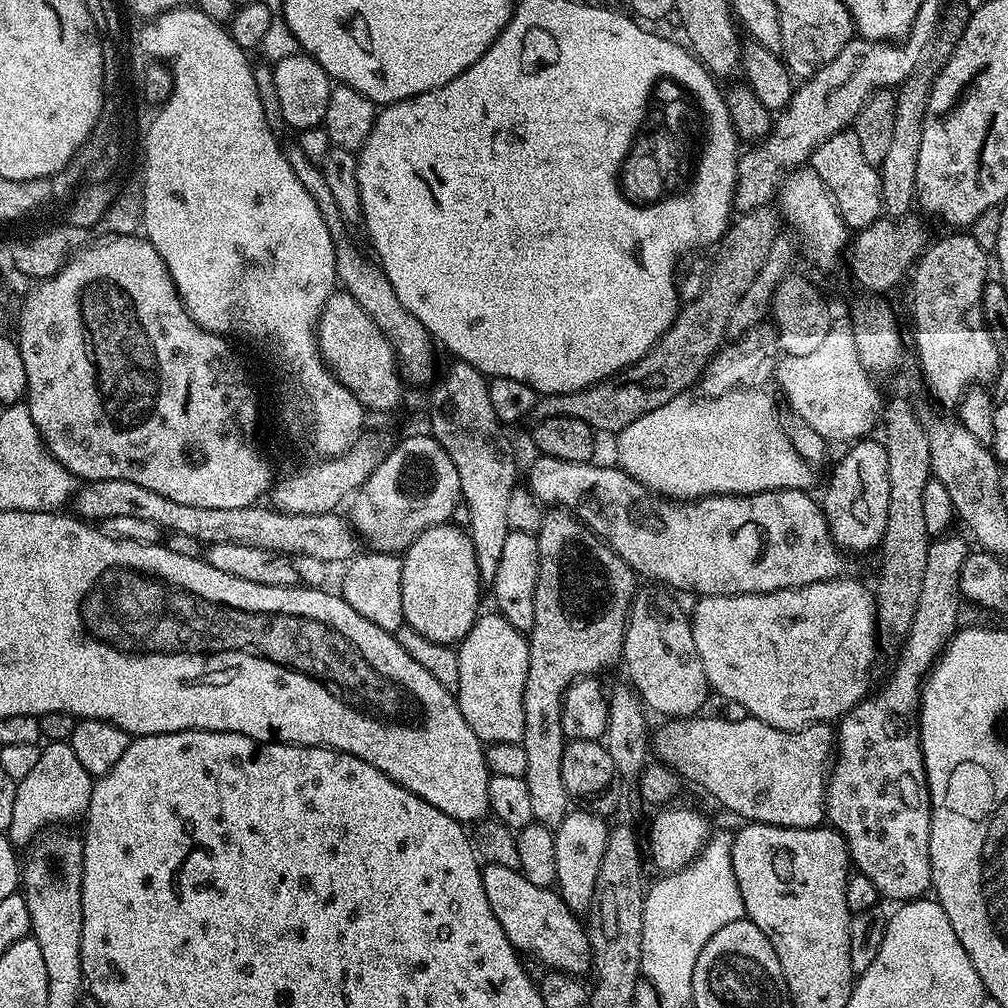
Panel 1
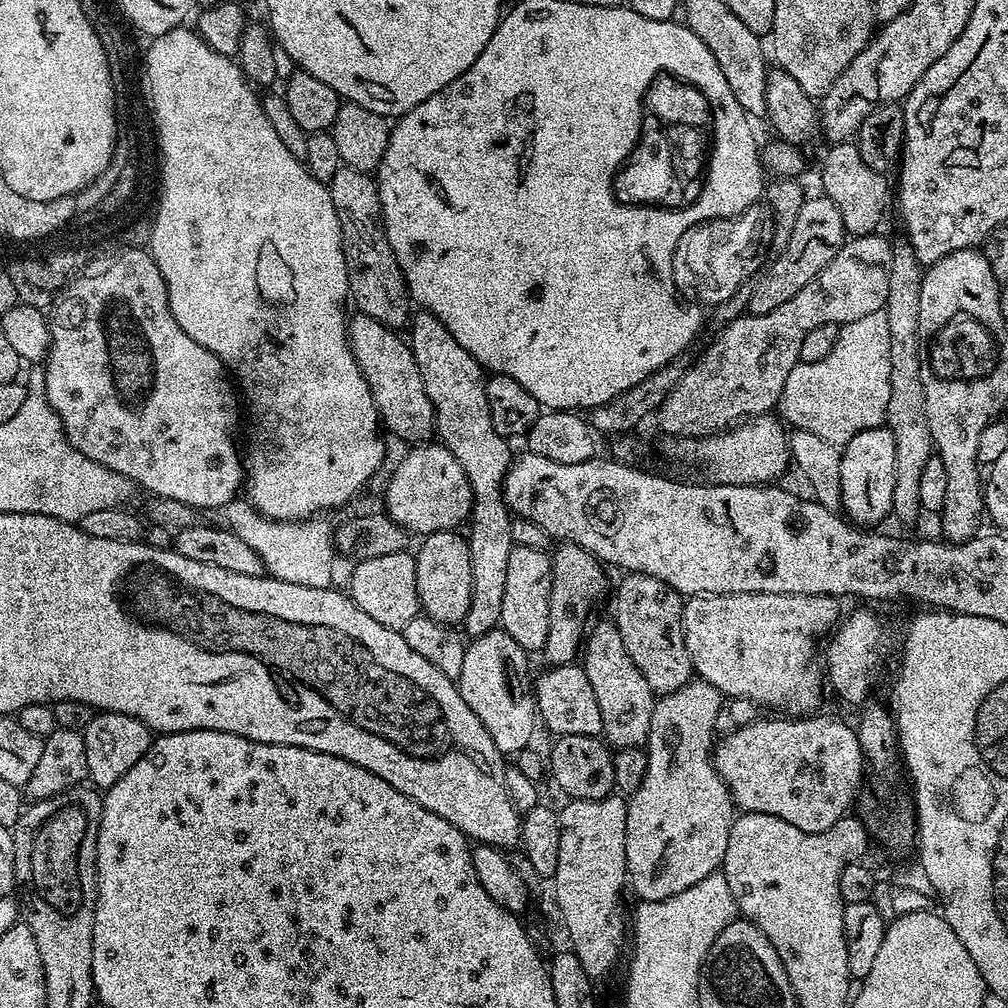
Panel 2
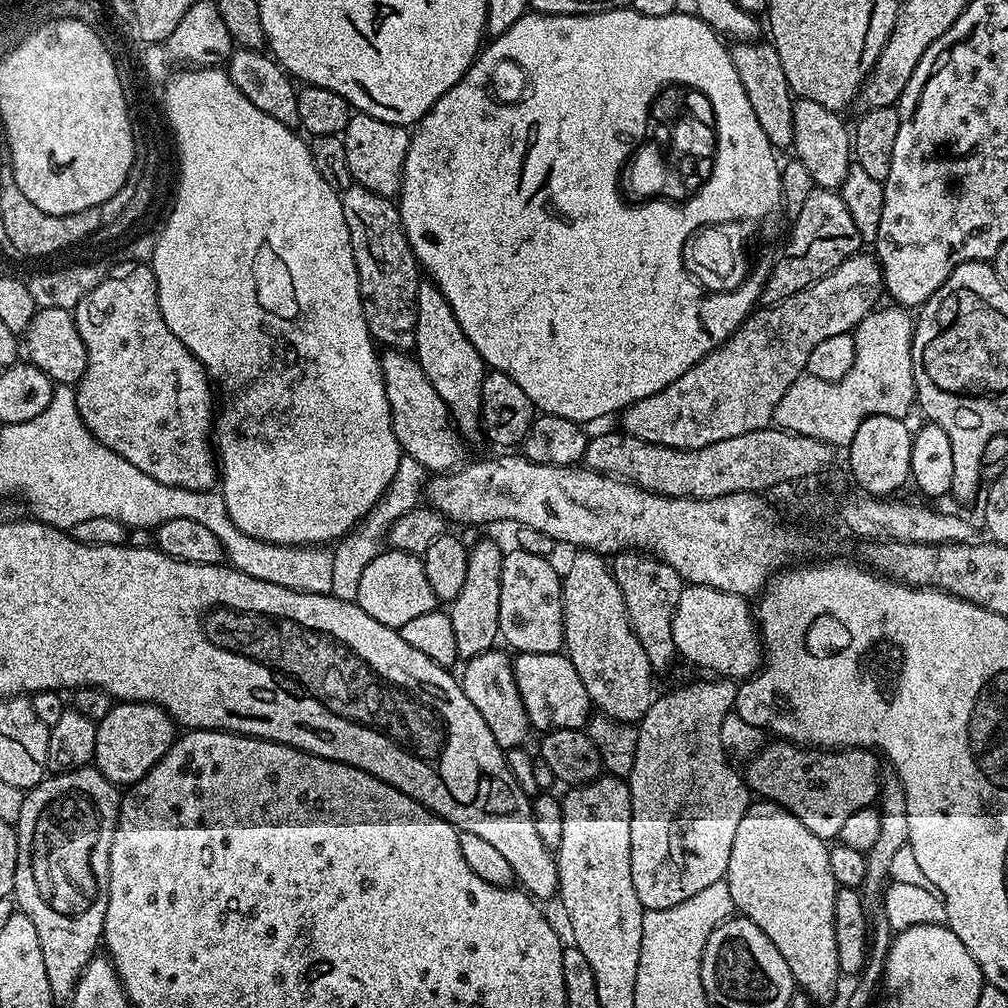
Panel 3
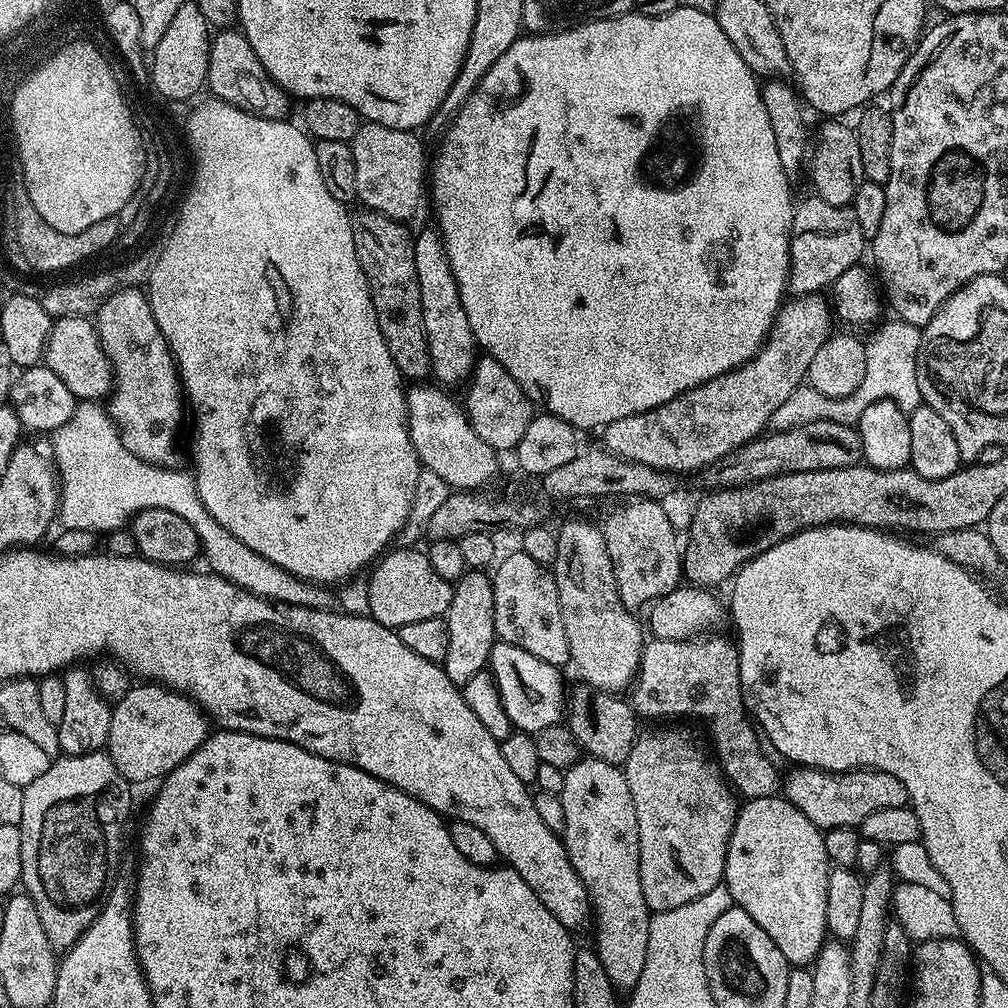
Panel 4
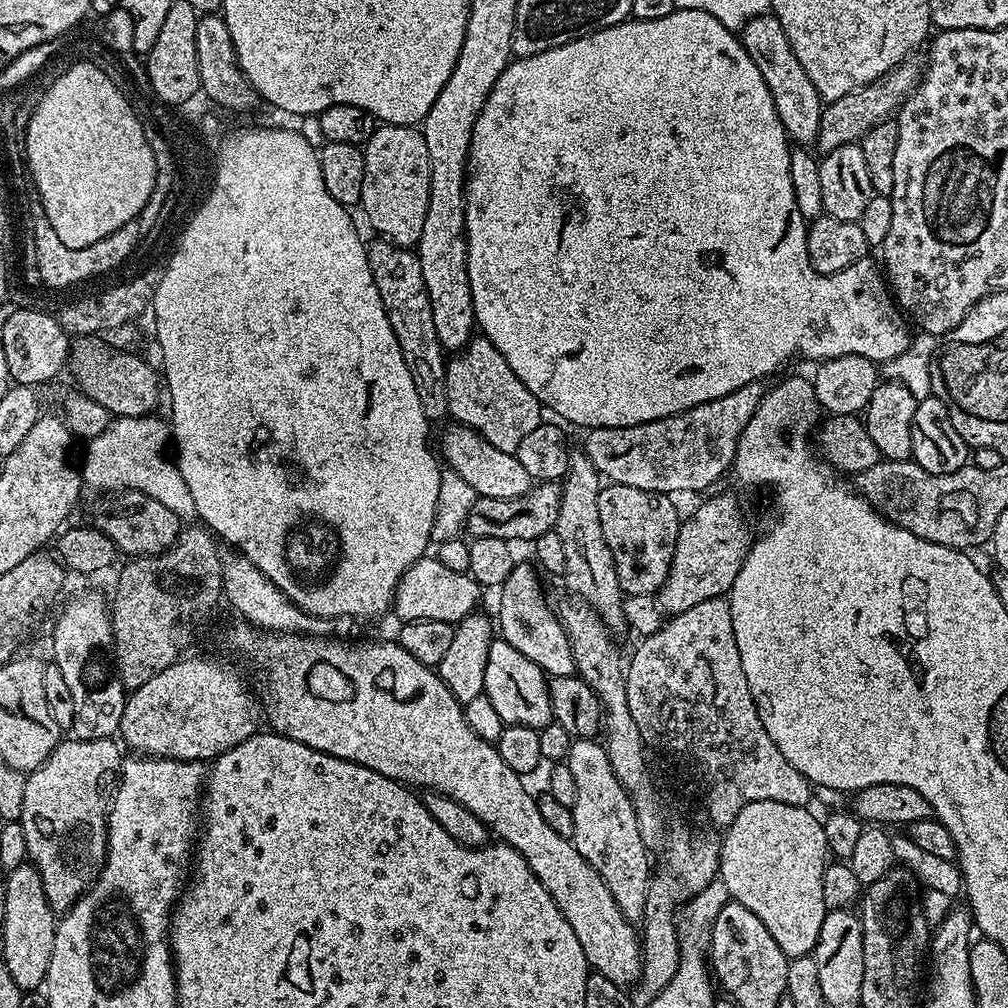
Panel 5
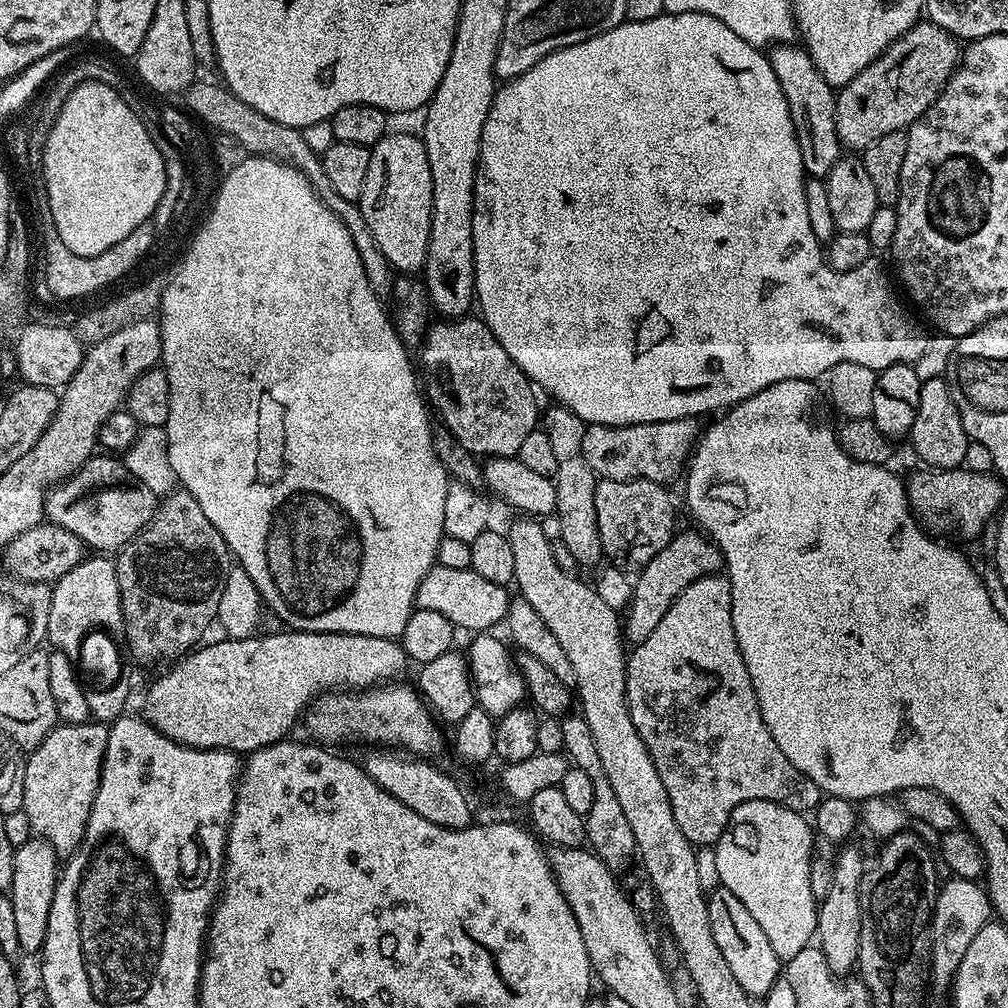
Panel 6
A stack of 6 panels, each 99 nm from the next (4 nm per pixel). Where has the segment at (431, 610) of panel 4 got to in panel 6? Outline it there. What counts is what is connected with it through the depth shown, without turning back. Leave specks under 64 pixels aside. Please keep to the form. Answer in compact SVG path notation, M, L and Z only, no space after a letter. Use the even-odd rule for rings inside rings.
M436 564L422 578L416 595L416 608L435 610L438 614L446 614L457 629L468 631L468 634L484 634L496 623L503 621L508 615L509 589L502 584L495 584L482 578L482 574L466 570L450 570L450 566Z

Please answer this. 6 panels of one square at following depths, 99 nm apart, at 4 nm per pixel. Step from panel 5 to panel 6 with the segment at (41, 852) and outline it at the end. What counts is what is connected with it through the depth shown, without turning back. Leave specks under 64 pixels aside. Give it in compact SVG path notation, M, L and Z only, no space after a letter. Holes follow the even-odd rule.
M57 723L24 761L24 807L33 833L45 840L57 854L71 854L82 842L90 806L100 785L100 764L108 741L109 725Z

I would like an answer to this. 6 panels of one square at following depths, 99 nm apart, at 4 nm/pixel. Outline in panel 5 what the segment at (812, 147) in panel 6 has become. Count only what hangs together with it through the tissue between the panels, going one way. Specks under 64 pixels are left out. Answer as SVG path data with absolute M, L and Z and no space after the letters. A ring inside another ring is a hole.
M771 14L756 16L744 25L739 38L754 66L758 66L758 74L762 74L762 82L766 82L770 90L770 98L774 98L774 110L778 110L778 118L789 141L796 146L815 145L823 112L822 101L802 62L798 62L794 50L790 50L790 38L786 38L782 22Z

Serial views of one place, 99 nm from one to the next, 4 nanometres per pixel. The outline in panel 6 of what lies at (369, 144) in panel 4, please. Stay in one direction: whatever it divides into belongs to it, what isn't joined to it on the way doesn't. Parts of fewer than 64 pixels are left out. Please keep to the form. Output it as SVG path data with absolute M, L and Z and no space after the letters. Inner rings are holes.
M389 131L376 144L371 145L370 167L366 170L366 182L362 185L362 194L358 201L362 218L366 218L366 226L370 226L370 234L374 234L374 242L378 242L378 250L388 259L393 269L400 274L419 273L426 262L428 243L430 242L430 222L432 221L432 175L430 174L430 158L426 158L426 146L419 135L411 136L408 132Z

